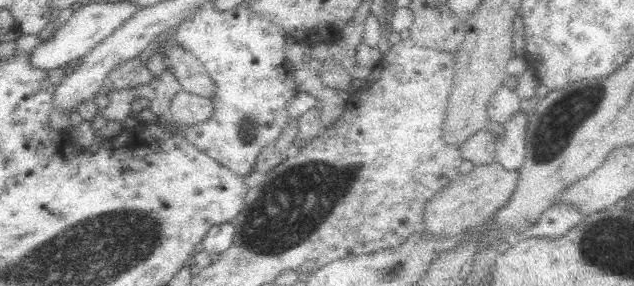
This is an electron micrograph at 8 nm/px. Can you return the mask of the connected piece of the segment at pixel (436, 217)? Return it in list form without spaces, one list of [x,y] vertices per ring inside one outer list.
[[[499,164],[483,166],[483,168],[473,168],[469,174],[457,176],[447,188],[443,188],[431,204],[425,206],[423,214],[423,232],[425,234],[435,234],[435,236],[453,236],[463,232],[465,228],[483,224],[491,214],[495,214],[507,200],[511,198],[511,192],[515,190],[519,172],[507,172]]]

